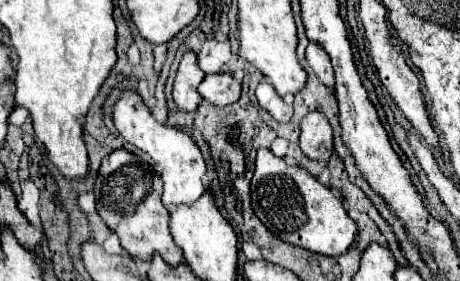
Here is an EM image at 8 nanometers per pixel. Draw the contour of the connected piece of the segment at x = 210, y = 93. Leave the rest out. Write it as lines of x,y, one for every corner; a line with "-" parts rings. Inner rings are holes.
218,72
218,74
208,74
202,84
198,86
198,92
202,98
214,102
216,106
228,106
232,102
238,102
240,98
240,82
228,74
228,72

